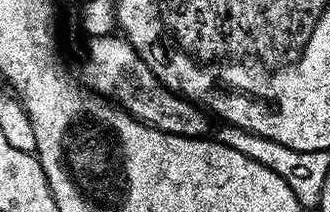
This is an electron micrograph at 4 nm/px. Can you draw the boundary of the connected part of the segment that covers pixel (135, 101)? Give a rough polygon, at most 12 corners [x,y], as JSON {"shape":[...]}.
{"shape":[[122,35],[86,42],[78,75],[142,124],[208,135],[208,113],[167,89]]}

